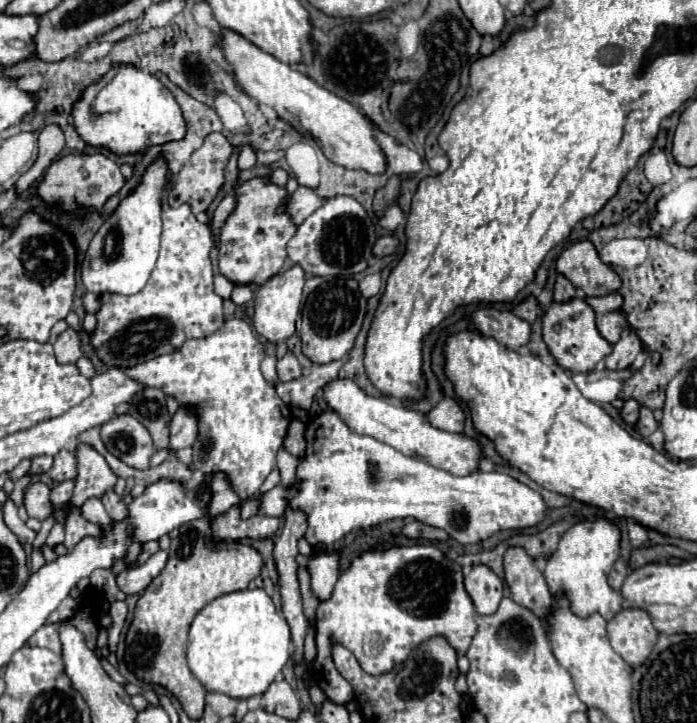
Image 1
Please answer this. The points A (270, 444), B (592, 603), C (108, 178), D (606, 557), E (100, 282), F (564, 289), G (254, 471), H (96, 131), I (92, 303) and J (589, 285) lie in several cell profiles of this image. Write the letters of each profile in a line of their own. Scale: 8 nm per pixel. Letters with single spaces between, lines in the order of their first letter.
A G
B D
C
E
F
H
I
J

